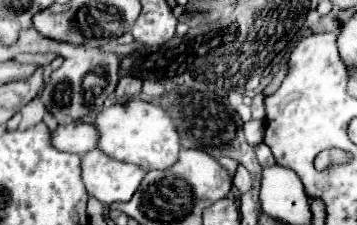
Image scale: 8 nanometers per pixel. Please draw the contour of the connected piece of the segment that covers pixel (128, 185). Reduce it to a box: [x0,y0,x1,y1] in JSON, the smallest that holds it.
[82,151,144,205]

